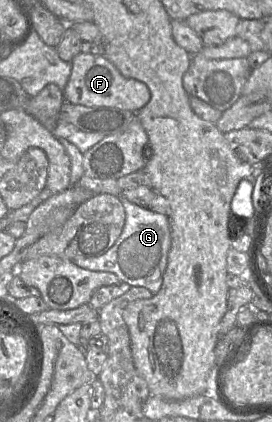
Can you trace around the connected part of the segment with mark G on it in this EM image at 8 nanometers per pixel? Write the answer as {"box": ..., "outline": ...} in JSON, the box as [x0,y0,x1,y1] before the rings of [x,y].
{"box":[74,175,171,295],"outline":[[[83,175],[75,185],[89,189],[94,194],[108,193],[119,197],[125,209],[126,220],[121,235],[106,253],[97,257],[74,259],[74,264],[90,271],[111,272],[121,282],[130,286],[146,287],[153,295],[158,293],[163,283],[163,274],[171,248],[169,217],[127,200],[122,195],[117,179],[97,179]]]}

